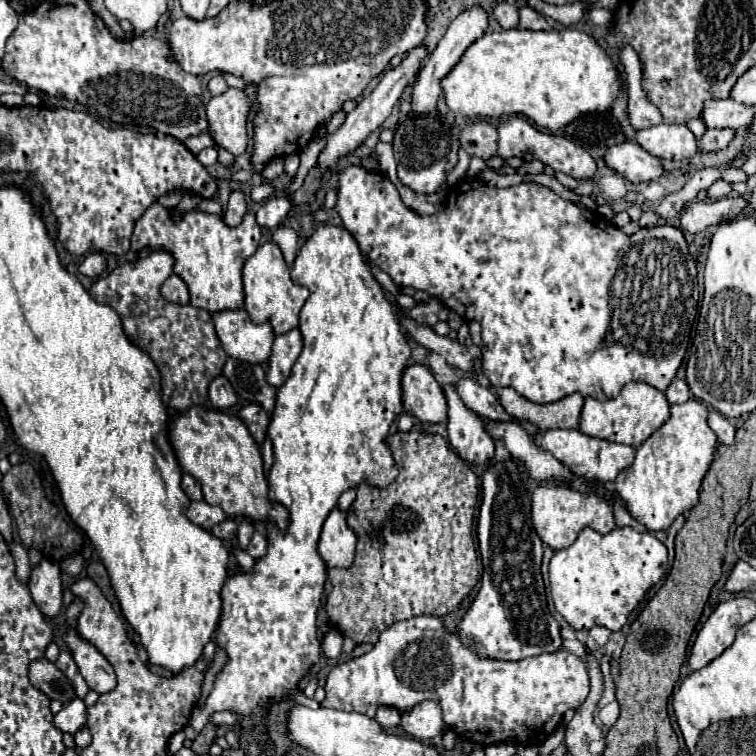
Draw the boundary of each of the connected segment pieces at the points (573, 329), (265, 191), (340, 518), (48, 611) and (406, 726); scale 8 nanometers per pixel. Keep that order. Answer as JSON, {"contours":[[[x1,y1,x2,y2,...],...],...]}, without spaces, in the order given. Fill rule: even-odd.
{"contours":[[[348,166,340,174,336,210,344,222,344,228,356,238,358,244,362,244,360,250,374,264,378,264,378,268,384,270,394,280,394,284,398,288,412,286,416,290,424,290,430,296,440,298,444,302,444,306,448,306,450,310,460,314,466,322,476,320,482,326,482,342,484,342,482,370,484,370,486,378,496,388,504,388,504,386,514,388,518,394,522,394,530,402,550,404,550,402,558,402,574,392,580,392,582,396,594,396,594,382,602,388,606,398,616,398,620,394,620,390,624,388,624,384,628,384,628,382,646,382,646,384,658,388,660,392,664,392,670,386,670,382,674,380,674,376,682,364,682,358,690,346,690,330,692,330,696,310,698,310,698,278,696,278,694,256,690,252,682,252,682,248,688,244,686,244,682,230,676,226,670,226,670,224,652,226,652,228,640,230,634,236,626,236,618,228,614,228,610,222,602,220,596,212,582,210,582,208,562,200,560,196,556,196,550,188,534,184,534,182,522,182,522,184,516,184,510,188,490,188,482,180,468,180,468,182,464,180,450,192,444,210,440,210,438,214,420,216,402,204,396,186,386,176,382,176,380,172,374,172,374,170,364,170,362,166],[674,272,682,272,682,276,686,276,686,284,682,284,682,288,678,288,678,292,674,292,674,284,670,284,670,280,678,280,678,276,674,276]],[[262,184,254,187,251,191,251,198,255,202,263,202,269,198,275,191,275,188,271,184]],[[334,508,326,518,318,540,320,558,324,560,326,568,350,568,354,562,354,546,356,536,346,526,346,514]],[[42,560,32,568,28,588,40,612,46,618,54,618,62,608,62,580,60,568,52,560]],[[422,702,402,716,402,730,412,738,436,738,446,732,436,702]]]}

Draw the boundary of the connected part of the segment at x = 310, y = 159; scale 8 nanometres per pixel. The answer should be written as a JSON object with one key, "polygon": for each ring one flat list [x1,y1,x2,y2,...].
{"polygon":[[324,134,318,142,310,142,310,144,302,150,302,154,300,154,300,168,298,168,298,172,296,172,294,182,292,182,290,187,285,190,286,198,290,198,290,196,292,196,292,192,296,192,296,190,304,184,304,178,306,178,306,176,308,176,308,172,316,166,318,152,324,148,324,138,326,138,326,134]]}

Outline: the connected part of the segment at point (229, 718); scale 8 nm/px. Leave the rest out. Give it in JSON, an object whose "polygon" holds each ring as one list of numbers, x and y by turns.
{"polygon":[[226,710,226,712,216,712,216,714,212,714,210,716,210,722,212,724,226,724,228,728,232,728,234,724,240,724,242,722,242,716,238,716,236,712,230,712,230,710]]}

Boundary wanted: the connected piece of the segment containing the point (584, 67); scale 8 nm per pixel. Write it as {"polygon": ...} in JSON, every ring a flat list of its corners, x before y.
{"polygon":[[512,28,484,34,442,80,448,108,468,118,524,114,548,132,568,126,582,114,608,112,620,94,616,68,590,34,574,30,532,32]]}

